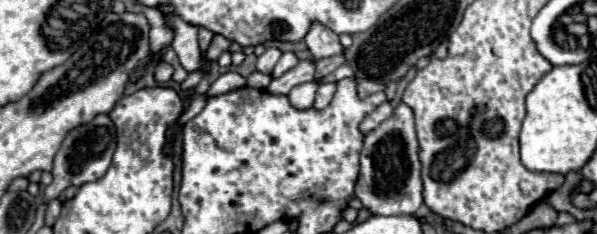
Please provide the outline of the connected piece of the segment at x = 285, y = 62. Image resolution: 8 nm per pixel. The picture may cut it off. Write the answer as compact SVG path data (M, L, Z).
M292 51L284 53L284 55L280 57L280 61L276 63L276 67L274 67L274 71L272 71L272 77L280 77L280 75L284 75L284 73L286 73L288 69L292 69L296 63L298 63L298 57L296 57Z

